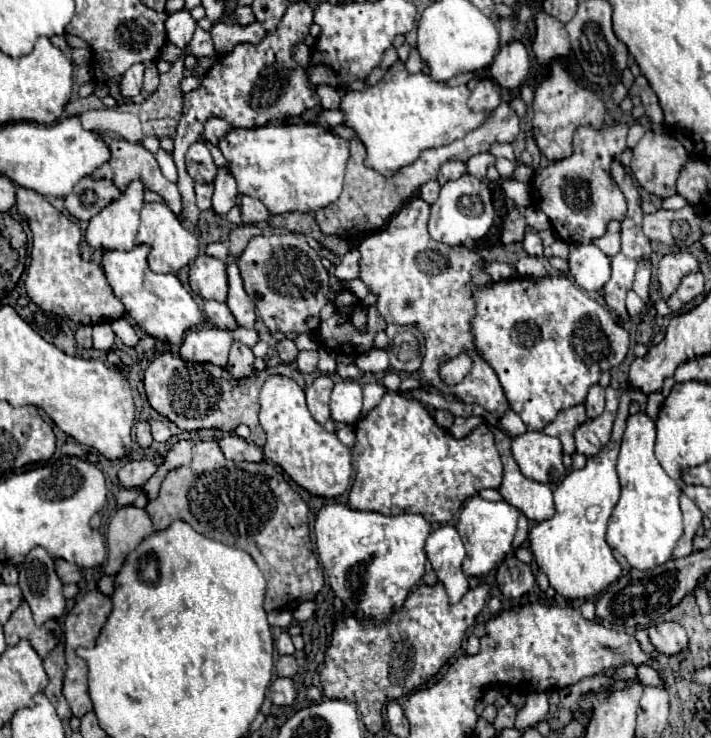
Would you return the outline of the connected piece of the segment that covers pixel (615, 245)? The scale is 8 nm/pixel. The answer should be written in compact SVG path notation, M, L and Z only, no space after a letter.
M613 222L613 224L609 224L607 232L601 238L595 238L593 240L593 244L597 248L601 248L607 256L615 256L621 250L619 236L621 236L621 226L619 226L619 222Z

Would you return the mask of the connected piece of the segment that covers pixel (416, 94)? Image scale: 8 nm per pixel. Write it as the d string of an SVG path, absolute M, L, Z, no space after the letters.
M397 60L375 86L343 96L341 110L345 112L345 124L357 132L367 148L365 164L383 176L393 176L413 164L423 150L451 144L491 116L491 112L473 112L467 100L469 88L465 84L447 86L429 80L423 72L409 74Z

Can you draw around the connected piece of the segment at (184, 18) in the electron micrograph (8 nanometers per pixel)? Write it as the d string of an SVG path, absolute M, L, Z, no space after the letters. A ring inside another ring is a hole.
M179 10L169 14L169 18L165 20L165 28L167 28L167 40L177 48L185 48L197 28L197 22L191 18L187 10Z

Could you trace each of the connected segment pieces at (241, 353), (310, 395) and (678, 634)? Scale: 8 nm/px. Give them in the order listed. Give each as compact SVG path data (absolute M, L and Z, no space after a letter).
M233 342L231 346L231 352L229 352L229 362L227 362L227 370L233 378L241 380L241 378L247 378L253 374L253 352L249 346L241 344L241 342Z
M323 374L323 376L315 378L315 382L305 390L309 412L311 412L311 416L319 424L325 424L327 422L327 402L329 402L333 384L335 384L333 378L327 376L327 374Z
M661 622L649 626L651 644L663 654L677 654L687 646L687 634L677 622Z

